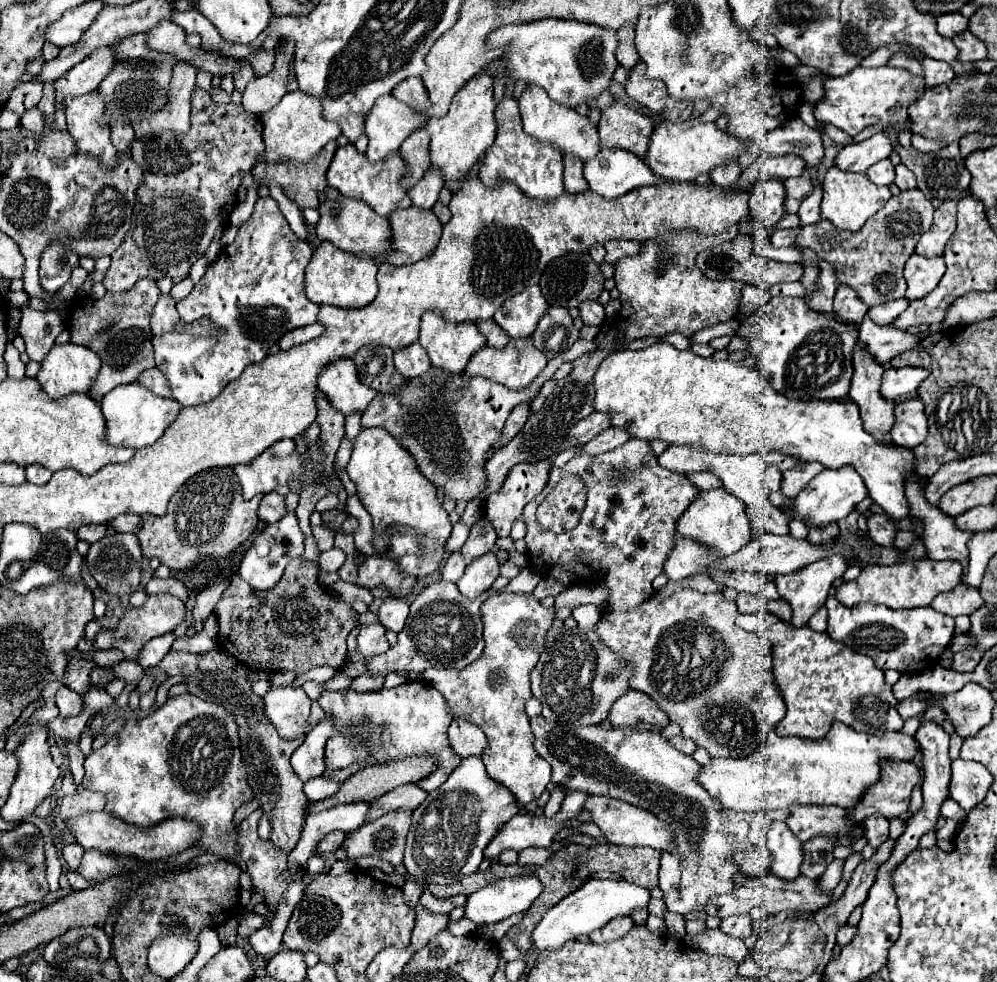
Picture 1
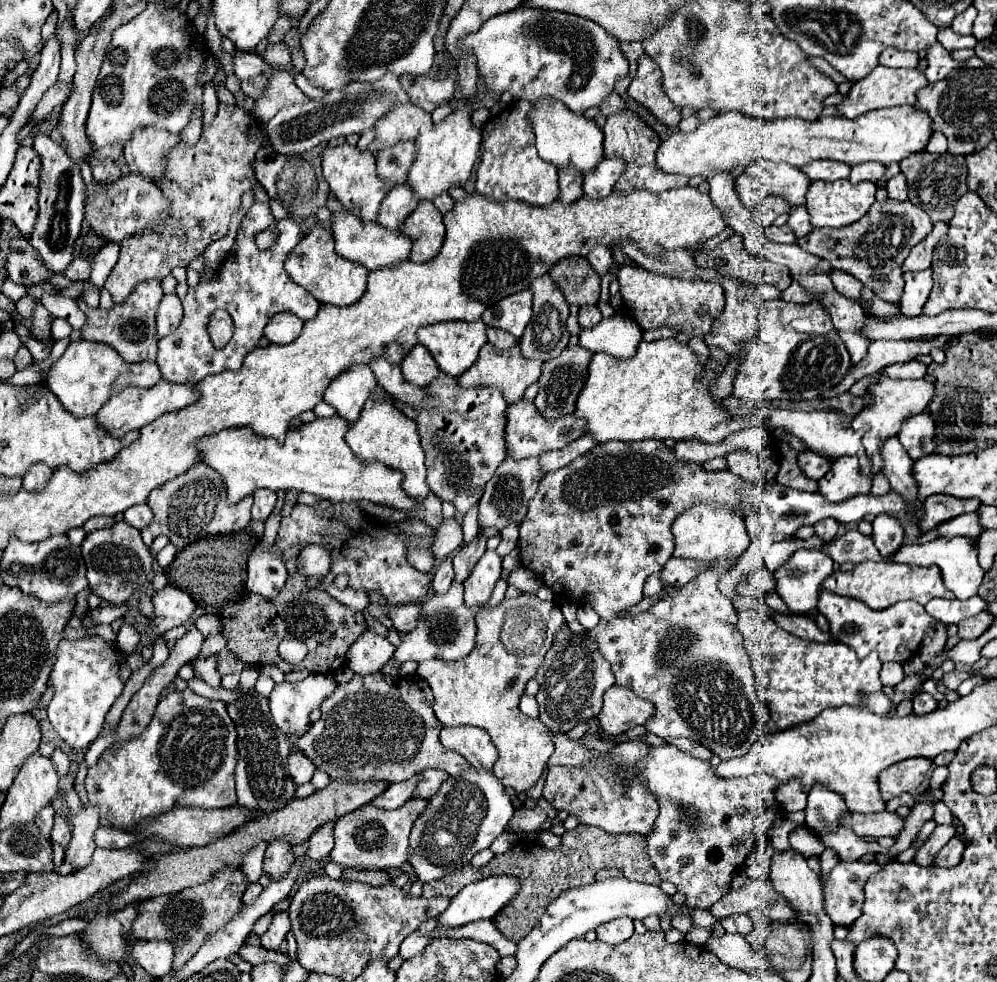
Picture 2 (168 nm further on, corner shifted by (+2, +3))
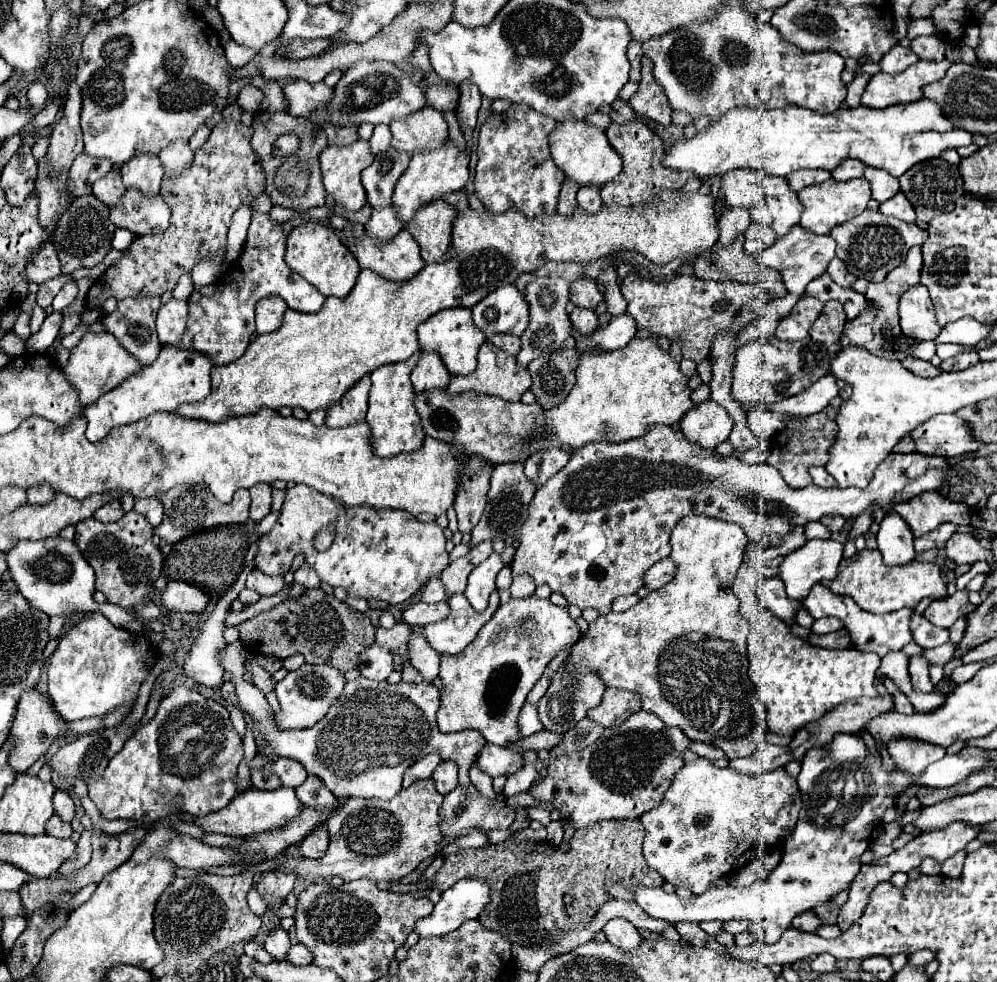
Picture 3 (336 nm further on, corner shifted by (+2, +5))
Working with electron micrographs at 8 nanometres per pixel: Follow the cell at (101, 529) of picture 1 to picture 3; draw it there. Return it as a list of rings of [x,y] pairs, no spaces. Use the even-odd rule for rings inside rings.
[[[112,500],[112,502],[108,502],[106,506],[102,506],[94,512],[94,518],[100,520],[100,522],[116,522],[122,516],[124,516],[124,510],[120,506],[120,500]]]

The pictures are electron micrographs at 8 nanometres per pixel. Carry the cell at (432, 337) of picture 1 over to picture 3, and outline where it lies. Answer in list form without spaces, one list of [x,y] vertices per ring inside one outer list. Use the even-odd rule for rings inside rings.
[[[470,308],[440,310],[438,314],[430,316],[424,324],[418,326],[418,338],[420,338],[420,348],[422,350],[440,354],[442,362],[446,364],[446,368],[452,376],[470,374],[470,372],[476,370],[476,354],[478,354],[478,348],[486,340],[486,336],[482,332],[478,332],[478,328],[474,328]]]

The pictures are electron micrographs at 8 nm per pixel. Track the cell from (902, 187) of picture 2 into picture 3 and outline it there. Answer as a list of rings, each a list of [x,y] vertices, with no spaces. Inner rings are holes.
[[[898,192],[894,198],[886,200],[884,204],[880,204],[880,212],[886,214],[886,216],[894,216],[894,218],[900,218],[904,222],[914,222],[916,220],[916,214],[914,214],[914,208],[910,206],[910,202],[906,200],[906,196],[902,192]]]

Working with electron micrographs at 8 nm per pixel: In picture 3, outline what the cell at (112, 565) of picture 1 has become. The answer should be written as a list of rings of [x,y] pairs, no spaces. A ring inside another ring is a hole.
[[[126,512],[122,520],[118,522],[98,522],[94,516],[84,518],[76,524],[76,544],[82,552],[82,556],[90,562],[90,566],[96,572],[96,590],[100,590],[108,602],[118,604],[122,608],[134,608],[140,604],[146,596],[146,588],[152,586],[160,572],[164,554],[152,540],[154,528],[142,514],[138,512]]]

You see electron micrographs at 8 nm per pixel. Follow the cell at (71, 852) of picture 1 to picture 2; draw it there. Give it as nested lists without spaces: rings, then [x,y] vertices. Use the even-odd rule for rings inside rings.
[[[56,818],[52,834],[50,834],[50,840],[54,844],[60,844],[66,850],[68,844],[70,844],[70,836],[72,836],[72,832],[70,832],[70,824],[66,822],[66,818]]]

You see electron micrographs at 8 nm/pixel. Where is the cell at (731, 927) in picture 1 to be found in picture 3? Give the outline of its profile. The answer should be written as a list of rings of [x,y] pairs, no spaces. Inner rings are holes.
[[[730,920],[730,922],[724,922],[724,930],[730,932],[730,934],[740,934],[740,932],[746,932],[750,928],[750,922],[746,920]]]

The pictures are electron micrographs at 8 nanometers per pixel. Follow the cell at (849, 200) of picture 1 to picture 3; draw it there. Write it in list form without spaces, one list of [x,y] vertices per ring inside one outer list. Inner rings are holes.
[[[856,178],[850,182],[826,180],[822,184],[806,186],[804,190],[800,190],[798,200],[804,206],[804,212],[800,216],[800,226],[814,234],[828,234],[834,226],[838,226],[850,218],[856,218],[858,214],[862,214],[866,210],[868,200],[870,200],[870,184],[864,178]]]

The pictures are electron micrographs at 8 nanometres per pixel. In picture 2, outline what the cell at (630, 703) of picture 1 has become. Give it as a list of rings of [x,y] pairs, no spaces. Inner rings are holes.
[[[612,686],[604,694],[604,706],[598,720],[606,734],[618,736],[630,728],[644,726],[650,718],[654,718],[654,712],[654,706],[638,698],[630,688]]]

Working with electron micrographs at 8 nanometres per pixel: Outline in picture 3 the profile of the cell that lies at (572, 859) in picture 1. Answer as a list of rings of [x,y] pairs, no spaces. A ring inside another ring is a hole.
[[[606,820],[586,828],[578,828],[570,840],[570,850],[562,852],[550,842],[522,842],[510,846],[486,846],[458,850],[446,856],[444,866],[430,880],[430,886],[444,892],[462,878],[478,878],[490,886],[492,898],[478,920],[494,930],[510,944],[540,946],[552,932],[568,932],[578,924],[594,920],[598,910],[610,900],[606,880],[612,876],[626,888],[662,886],[664,878],[646,866],[642,842],[646,830],[636,820]],[[564,896],[572,896],[572,904],[564,904]]]

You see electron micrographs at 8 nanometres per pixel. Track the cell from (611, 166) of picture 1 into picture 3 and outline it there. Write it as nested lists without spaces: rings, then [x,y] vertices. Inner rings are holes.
[[[582,186],[578,190],[578,208],[590,214],[596,214],[602,208],[600,188],[598,186]]]

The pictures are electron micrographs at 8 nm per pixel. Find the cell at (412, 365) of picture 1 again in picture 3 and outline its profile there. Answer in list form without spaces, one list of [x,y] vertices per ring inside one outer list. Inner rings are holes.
[[[422,352],[418,366],[412,370],[414,392],[430,392],[442,390],[450,384],[450,372],[434,352]]]

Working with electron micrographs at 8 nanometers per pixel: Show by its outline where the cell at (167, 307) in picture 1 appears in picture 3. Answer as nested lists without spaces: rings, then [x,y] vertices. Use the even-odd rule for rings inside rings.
[[[174,298],[162,304],[156,318],[156,332],[160,342],[172,346],[178,344],[186,330],[186,320],[188,320],[188,302]]]

